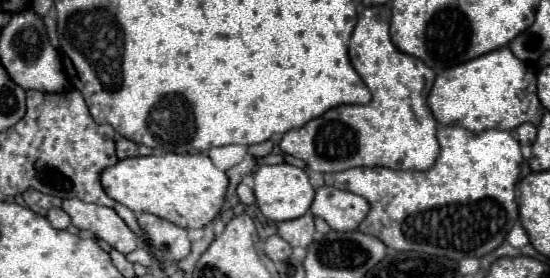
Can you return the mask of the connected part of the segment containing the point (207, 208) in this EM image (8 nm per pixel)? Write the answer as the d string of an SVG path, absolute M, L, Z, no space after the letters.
M164 154L126 158L102 172L102 186L110 198L136 214L150 212L180 228L204 228L224 206L228 176L206 154Z

